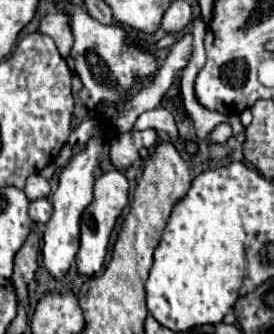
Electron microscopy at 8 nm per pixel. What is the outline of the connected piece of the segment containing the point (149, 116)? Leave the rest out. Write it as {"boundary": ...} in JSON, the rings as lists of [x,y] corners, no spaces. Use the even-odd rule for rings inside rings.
{"boundary":[[[162,106],[141,114],[136,120],[133,130],[143,131],[147,128],[166,132],[173,142],[179,139],[175,119],[170,111]]]}

